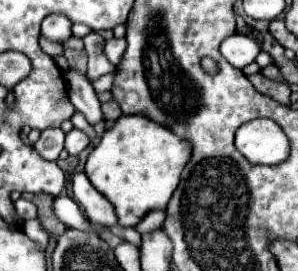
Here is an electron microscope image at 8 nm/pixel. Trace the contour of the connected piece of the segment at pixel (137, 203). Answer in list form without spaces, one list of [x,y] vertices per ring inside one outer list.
[[[122,115],[92,149],[86,161],[86,177],[114,205],[118,223],[136,227],[146,213],[168,205],[188,157],[190,147],[186,141],[180,141],[162,125],[146,121],[146,117]]]

